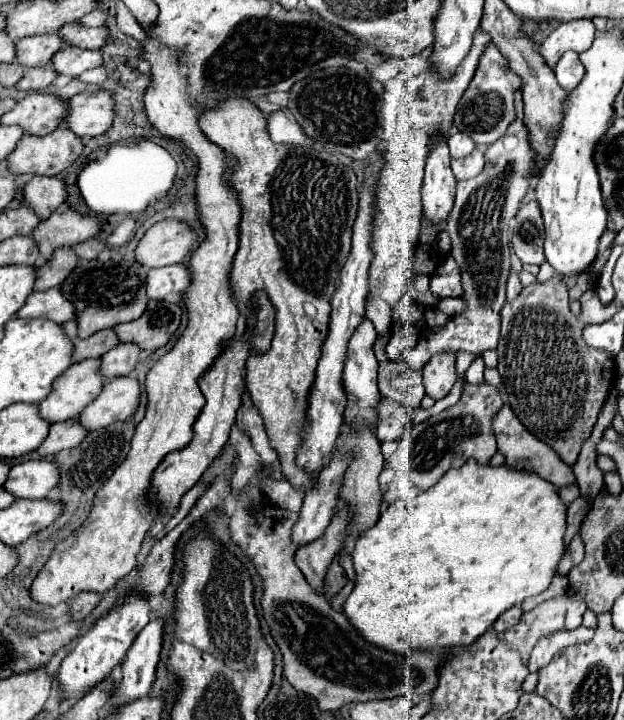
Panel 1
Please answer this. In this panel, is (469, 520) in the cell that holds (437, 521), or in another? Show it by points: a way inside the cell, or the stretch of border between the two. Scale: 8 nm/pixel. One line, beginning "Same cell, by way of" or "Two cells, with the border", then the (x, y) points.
Same cell, by way of (440, 509)

